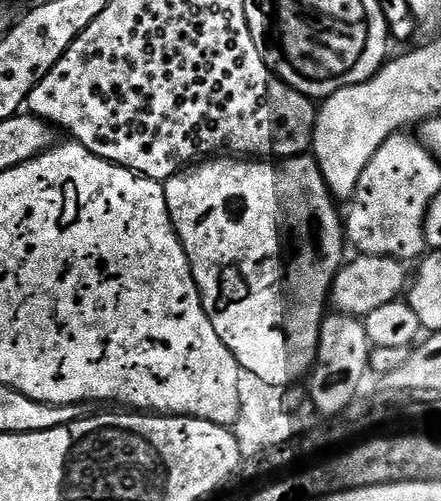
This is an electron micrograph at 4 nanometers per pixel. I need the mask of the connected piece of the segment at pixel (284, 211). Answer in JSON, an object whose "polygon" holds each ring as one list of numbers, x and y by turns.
{"polygon":[[301,155,298,157,290,157,287,159,280,159,273,163,268,159,224,159,228,161,216,161,220,159,204,159,199,163,193,164,191,167,185,167,180,172,170,178,170,180,163,182,164,194,166,195,166,207,168,208,168,214,172,220,172,226,174,231,178,235,178,239,182,243,182,247,186,251,186,259,192,264,192,274,194,275,194,283,198,287,200,292,200,298,202,299,202,307,206,311,206,315,210,319,210,323,214,323,214,331,218,331,218,339,222,339,222,343,226,343,228,350,234,355,234,359,239,363,241,369,250,371,251,374,258,375,259,378,265,383,270,383,278,386,291,386,297,384,301,379,309,376,310,370,316,362,316,352,318,351,318,343,320,342,320,325,324,321,326,316,326,308,330,301,330,294,332,292,332,280,336,278,336,274,339,273,341,265,345,264,346,256,344,257,344,249,346,250,346,225,342,220,342,213,338,208,337,202,332,196,332,192,326,187,326,183,322,179,322,171,318,167,315,156]]}

